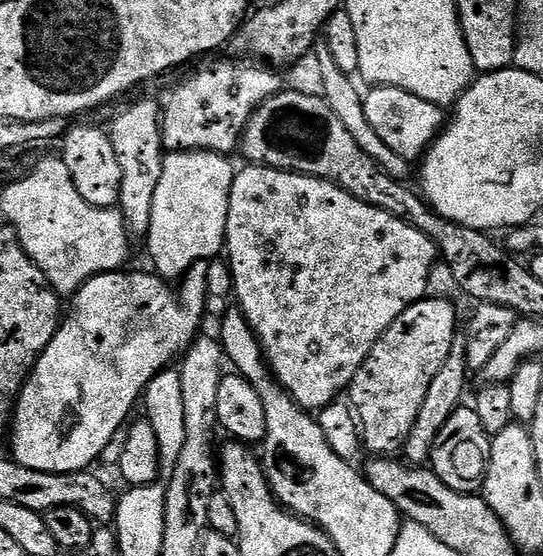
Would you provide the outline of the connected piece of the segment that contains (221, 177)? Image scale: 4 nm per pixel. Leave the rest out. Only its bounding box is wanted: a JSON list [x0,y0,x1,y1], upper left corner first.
[148,153,236,282]

